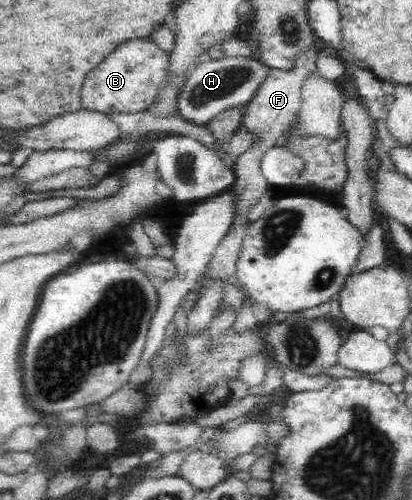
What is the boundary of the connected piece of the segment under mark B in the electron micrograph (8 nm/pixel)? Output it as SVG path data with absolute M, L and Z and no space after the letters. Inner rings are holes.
M141 38L118 45L84 77L83 91L80 91L82 109L101 113L137 113L149 107L168 78L168 54L152 41Z

